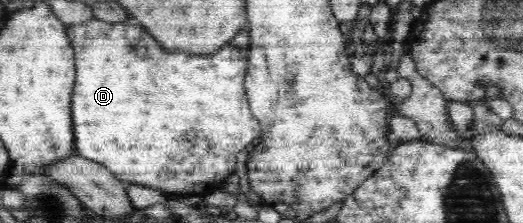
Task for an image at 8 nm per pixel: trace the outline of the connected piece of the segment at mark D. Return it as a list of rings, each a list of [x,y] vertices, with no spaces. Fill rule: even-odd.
[[[89,19],[88,22],[76,23],[74,25],[66,26],[66,34],[70,44],[72,45],[73,52],[75,54],[75,83],[73,86],[73,94],[72,94],[72,103],[71,103],[71,113],[72,118],[74,119],[74,131],[75,131],[75,146],[76,151],[81,157],[87,158],[88,160],[98,162],[102,166],[106,166],[108,170],[112,171],[112,174],[116,175],[116,178],[119,178],[125,184],[137,184],[145,187],[150,187],[154,190],[160,191],[162,193],[166,193],[168,196],[177,196],[184,197],[189,194],[199,194],[204,197],[214,190],[218,190],[222,186],[222,182],[224,182],[232,173],[235,172],[236,168],[236,154],[238,152],[242,152],[245,150],[245,146],[250,144],[254,138],[258,138],[260,133],[262,132],[260,123],[255,115],[251,112],[251,107],[248,108],[248,102],[246,102],[246,90],[244,90],[244,76],[246,76],[246,70],[248,68],[248,61],[250,60],[249,50],[242,50],[242,48],[236,48],[236,46],[224,46],[224,50],[220,50],[220,52],[216,52],[216,54],[210,54],[210,56],[186,56],[186,54],[170,54],[170,52],[164,52],[160,46],[158,46],[158,42],[150,36],[150,34],[146,34],[140,26],[130,26],[123,23],[110,23],[104,22],[98,19]]]

